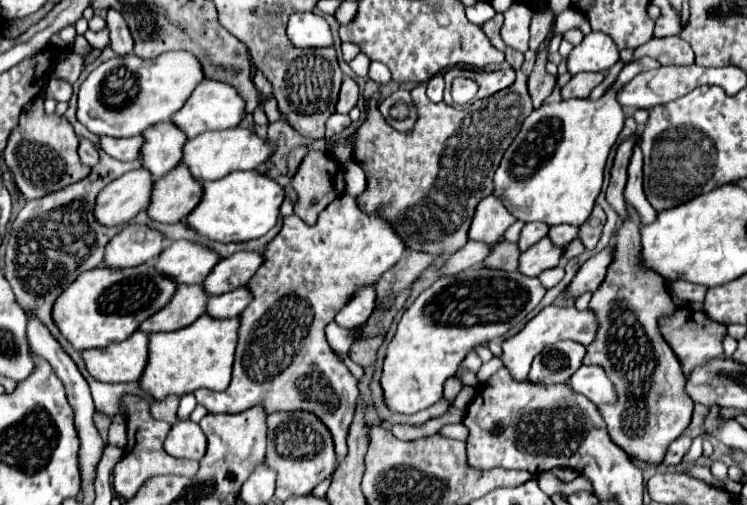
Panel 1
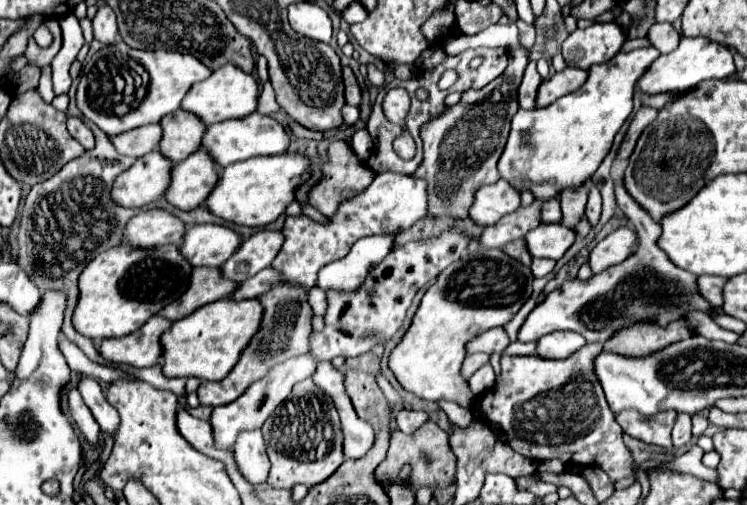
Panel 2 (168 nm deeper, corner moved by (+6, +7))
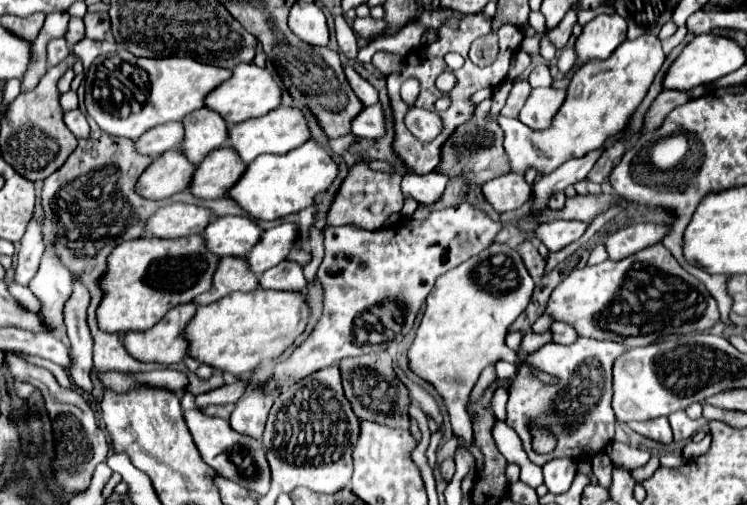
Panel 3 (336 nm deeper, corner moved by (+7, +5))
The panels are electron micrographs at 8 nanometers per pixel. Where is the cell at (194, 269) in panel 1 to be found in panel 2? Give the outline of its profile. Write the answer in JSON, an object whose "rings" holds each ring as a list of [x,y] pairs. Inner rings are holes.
{"rings":[[[193,225],[187,227],[179,253],[193,267],[219,267],[239,247],[239,235],[223,225]]]}

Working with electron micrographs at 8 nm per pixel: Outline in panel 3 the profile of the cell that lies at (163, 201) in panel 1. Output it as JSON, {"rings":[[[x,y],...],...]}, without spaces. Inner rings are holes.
{"rings":[[[220,147],[212,151],[194,173],[190,191],[200,199],[218,199],[226,197],[228,191],[234,187],[234,181],[242,177],[246,171],[244,161],[240,161],[238,153],[230,147]]]}

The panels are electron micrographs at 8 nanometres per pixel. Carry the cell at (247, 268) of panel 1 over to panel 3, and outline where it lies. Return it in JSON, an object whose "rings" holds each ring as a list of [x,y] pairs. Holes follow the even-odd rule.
{"rings":[[[282,223],[270,231],[264,231],[262,239],[252,247],[246,261],[256,275],[262,275],[270,267],[282,263],[290,249],[298,241],[298,229],[294,223]]]}

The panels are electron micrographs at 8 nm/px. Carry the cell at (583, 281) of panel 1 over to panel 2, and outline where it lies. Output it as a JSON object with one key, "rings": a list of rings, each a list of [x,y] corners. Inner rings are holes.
{"rings":[[[631,227],[615,229],[591,249],[589,253],[591,271],[599,273],[599,271],[605,271],[607,267],[623,263],[631,255],[631,249],[635,243],[637,243],[637,233]]]}

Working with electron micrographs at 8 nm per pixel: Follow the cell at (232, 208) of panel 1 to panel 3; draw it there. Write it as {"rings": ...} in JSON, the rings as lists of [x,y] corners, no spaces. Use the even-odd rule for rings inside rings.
{"rings":[[[314,139],[286,155],[260,155],[248,165],[242,179],[230,189],[230,197],[256,221],[274,221],[302,211],[314,203],[314,197],[326,191],[338,177],[338,165],[328,151]]]}

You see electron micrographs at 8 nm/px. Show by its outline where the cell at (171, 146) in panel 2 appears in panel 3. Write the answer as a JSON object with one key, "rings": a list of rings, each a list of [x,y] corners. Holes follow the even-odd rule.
{"rings":[[[200,109],[184,117],[184,129],[186,139],[182,145],[184,155],[194,161],[196,165],[202,163],[202,159],[218,149],[224,147],[228,141],[228,125],[220,117],[220,113],[212,109]]]}

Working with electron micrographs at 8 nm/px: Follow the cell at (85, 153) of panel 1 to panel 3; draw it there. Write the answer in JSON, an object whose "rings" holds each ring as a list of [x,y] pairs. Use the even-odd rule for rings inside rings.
{"rings":[[[80,109],[66,111],[66,113],[64,113],[64,123],[66,123],[66,127],[74,133],[74,137],[78,137],[78,139],[88,137],[88,133],[90,133],[88,121],[86,121],[86,117],[84,117],[84,113],[82,113]]]}

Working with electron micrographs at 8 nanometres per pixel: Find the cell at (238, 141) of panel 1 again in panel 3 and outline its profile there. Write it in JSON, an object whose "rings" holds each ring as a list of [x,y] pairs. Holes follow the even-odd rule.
{"rings":[[[280,107],[264,117],[256,117],[256,119],[248,119],[244,123],[238,123],[234,129],[230,129],[228,145],[234,147],[240,153],[242,161],[248,165],[258,155],[264,155],[264,153],[282,155],[282,153],[288,153],[288,151],[300,147],[308,139],[310,139],[310,127],[308,127],[304,113],[296,107]]]}

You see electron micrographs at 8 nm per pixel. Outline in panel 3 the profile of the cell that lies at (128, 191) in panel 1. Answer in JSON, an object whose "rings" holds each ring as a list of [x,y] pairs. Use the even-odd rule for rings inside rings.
{"rings":[[[178,149],[162,153],[154,163],[142,173],[136,183],[136,191],[148,199],[166,199],[174,193],[186,191],[196,173],[196,165],[186,159]]]}

